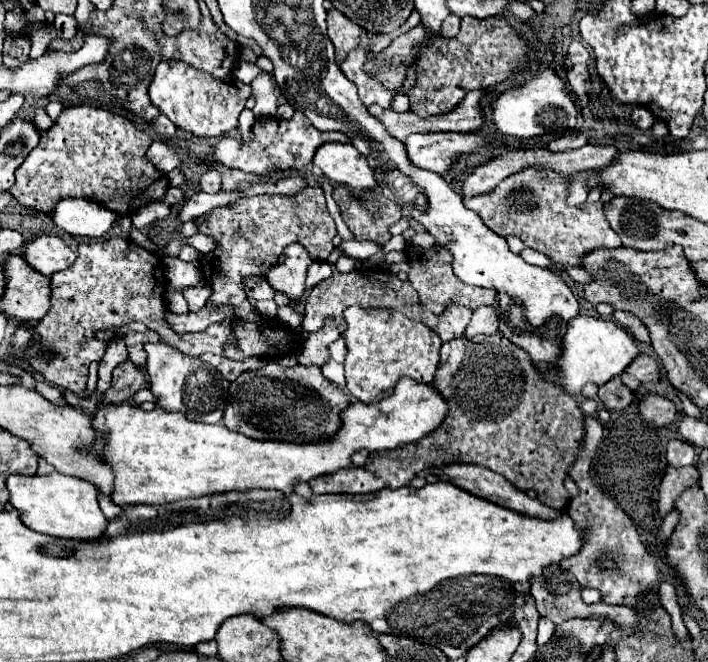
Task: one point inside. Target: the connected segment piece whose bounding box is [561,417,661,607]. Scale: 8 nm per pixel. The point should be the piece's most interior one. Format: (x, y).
(607, 530)

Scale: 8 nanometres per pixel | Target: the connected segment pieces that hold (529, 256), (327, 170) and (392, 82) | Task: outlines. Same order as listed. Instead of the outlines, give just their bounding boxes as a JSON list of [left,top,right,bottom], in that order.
[[520,248,551,267],[313,143,377,193],[367,23,427,91]]

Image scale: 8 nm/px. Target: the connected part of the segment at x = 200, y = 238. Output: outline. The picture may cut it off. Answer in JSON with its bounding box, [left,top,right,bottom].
[187,233,217,255]

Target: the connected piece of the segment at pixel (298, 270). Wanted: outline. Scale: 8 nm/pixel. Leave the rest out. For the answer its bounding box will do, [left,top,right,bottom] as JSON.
[265,243,313,301]

